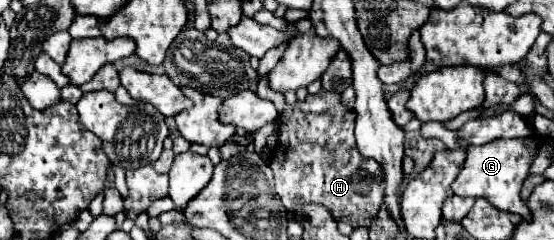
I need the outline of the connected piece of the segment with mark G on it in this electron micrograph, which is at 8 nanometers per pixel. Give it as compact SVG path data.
M493 140L491 144L471 146L467 148L465 170L461 170L453 182L453 192L457 196L485 196L499 210L507 210L523 216L525 220L531 220L531 212L521 200L519 190L529 174L533 158L535 156L531 156L531 144L527 146L525 140Z

